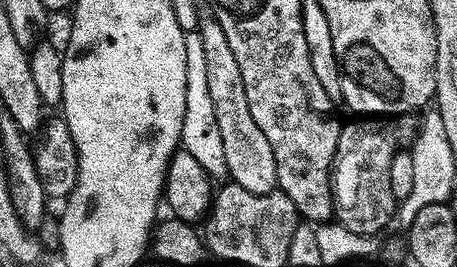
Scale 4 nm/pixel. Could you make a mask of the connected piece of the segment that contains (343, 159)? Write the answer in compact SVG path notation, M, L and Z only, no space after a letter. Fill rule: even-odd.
M360 119L357 125L345 124L340 131L336 168L334 170L335 220L346 231L359 237L381 236L380 232L397 216L398 202L391 190L390 175L403 137L414 133L408 125L391 129L391 124Z

